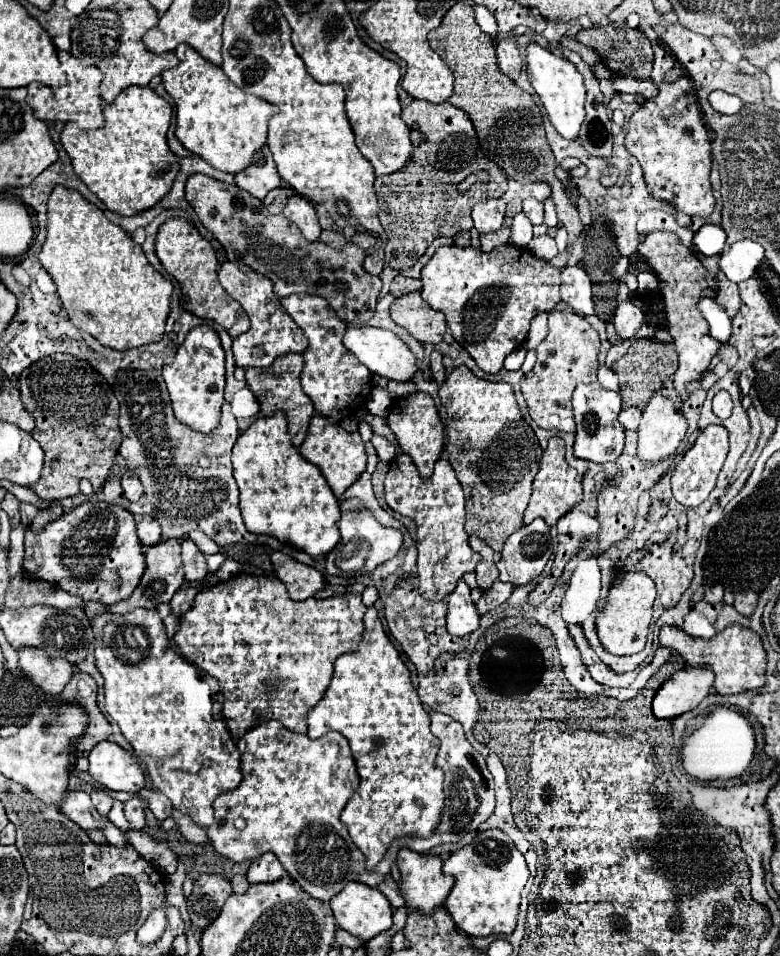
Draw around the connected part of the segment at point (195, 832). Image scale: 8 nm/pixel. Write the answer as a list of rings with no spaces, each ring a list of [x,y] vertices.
[[[173,811],[173,819],[177,821],[177,829],[183,833],[183,837],[191,843],[197,843],[197,845],[203,845],[203,843],[209,843],[207,839],[207,831],[205,827],[197,825],[189,815],[181,813],[181,811]]]

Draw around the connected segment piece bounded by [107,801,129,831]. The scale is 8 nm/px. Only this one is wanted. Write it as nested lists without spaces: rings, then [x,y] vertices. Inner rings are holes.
[[[115,801],[113,803],[113,811],[109,811],[109,821],[117,827],[117,829],[121,829],[121,831],[129,831],[129,823],[127,823],[127,819],[125,819],[125,815],[123,815],[123,803],[121,801]]]

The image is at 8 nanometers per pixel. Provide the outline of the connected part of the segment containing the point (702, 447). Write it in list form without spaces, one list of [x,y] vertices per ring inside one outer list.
[[[721,425],[705,427],[697,437],[697,441],[693,443],[693,447],[681,457],[681,461],[673,469],[671,485],[673,485],[675,499],[681,501],[683,505],[699,505],[701,501],[705,501],[715,487],[715,481],[723,467],[727,451],[729,451],[729,433],[725,431],[725,427]]]

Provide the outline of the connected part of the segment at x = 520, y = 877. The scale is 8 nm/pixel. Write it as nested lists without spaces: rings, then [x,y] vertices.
[[[499,829],[479,831],[477,837],[455,851],[443,863],[445,875],[455,877],[455,885],[445,899],[443,907],[453,917],[459,931],[469,937],[489,937],[489,935],[509,935],[517,923],[521,891],[529,879],[529,869],[525,857],[519,853],[509,835]]]

